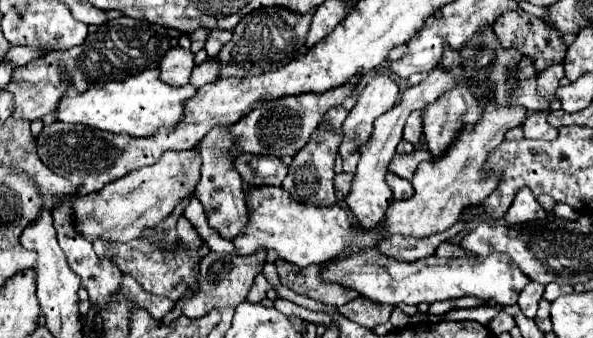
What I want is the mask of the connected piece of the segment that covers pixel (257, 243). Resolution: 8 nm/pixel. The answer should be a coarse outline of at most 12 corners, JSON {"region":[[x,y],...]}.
{"region":[[253,188],[239,254],[275,250],[299,268],[327,264],[355,242],[339,208]]}

